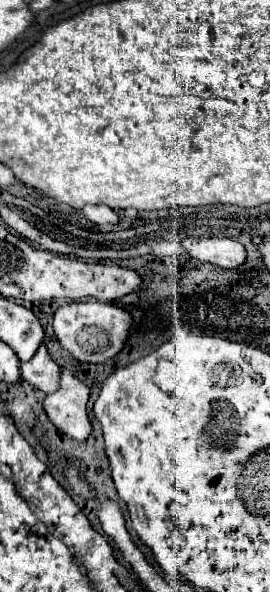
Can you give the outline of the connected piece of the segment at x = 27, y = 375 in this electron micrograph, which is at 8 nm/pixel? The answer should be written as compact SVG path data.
M41 344L37 348L37 354L21 364L21 380L29 382L31 386L43 390L43 392L55 392L59 386L59 366L49 358L47 348Z

